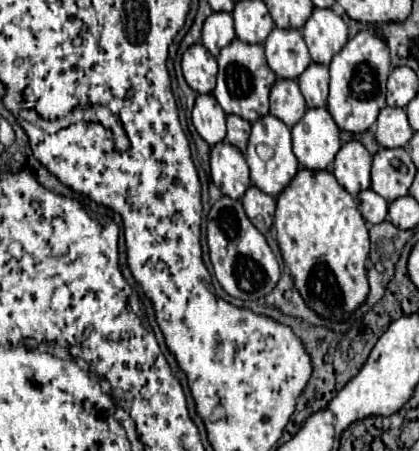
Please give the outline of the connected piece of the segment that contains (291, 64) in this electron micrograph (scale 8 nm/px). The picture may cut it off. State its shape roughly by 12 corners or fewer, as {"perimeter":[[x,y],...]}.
{"perimeter":[[272,29],[266,59],[278,79],[312,63],[302,33]]}

